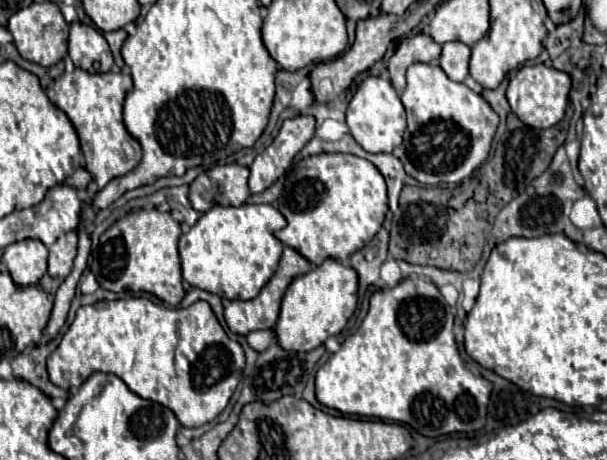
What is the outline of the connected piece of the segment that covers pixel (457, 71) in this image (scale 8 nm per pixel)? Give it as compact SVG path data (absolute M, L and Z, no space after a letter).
M461 41L445 43L439 59L441 69L447 73L449 79L465 81L469 77L469 57L471 57L471 49L465 43Z

